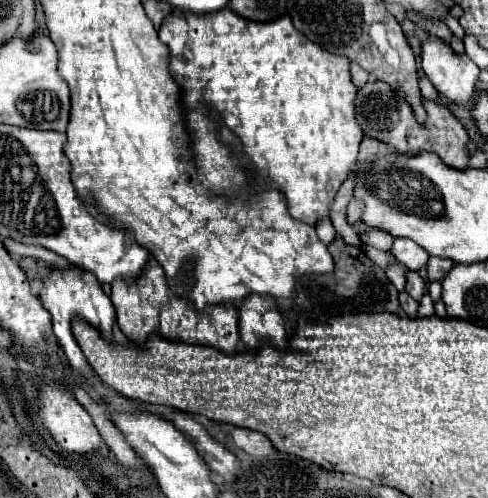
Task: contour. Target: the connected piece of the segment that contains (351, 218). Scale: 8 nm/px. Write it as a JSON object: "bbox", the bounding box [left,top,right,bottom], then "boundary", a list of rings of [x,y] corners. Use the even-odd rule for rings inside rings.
{"bbox":[348,200,362,226],"boundary":[[[350,200],[350,206],[348,206],[348,222],[352,226],[358,226],[360,224],[360,212],[362,212],[362,204],[358,200]]]}

